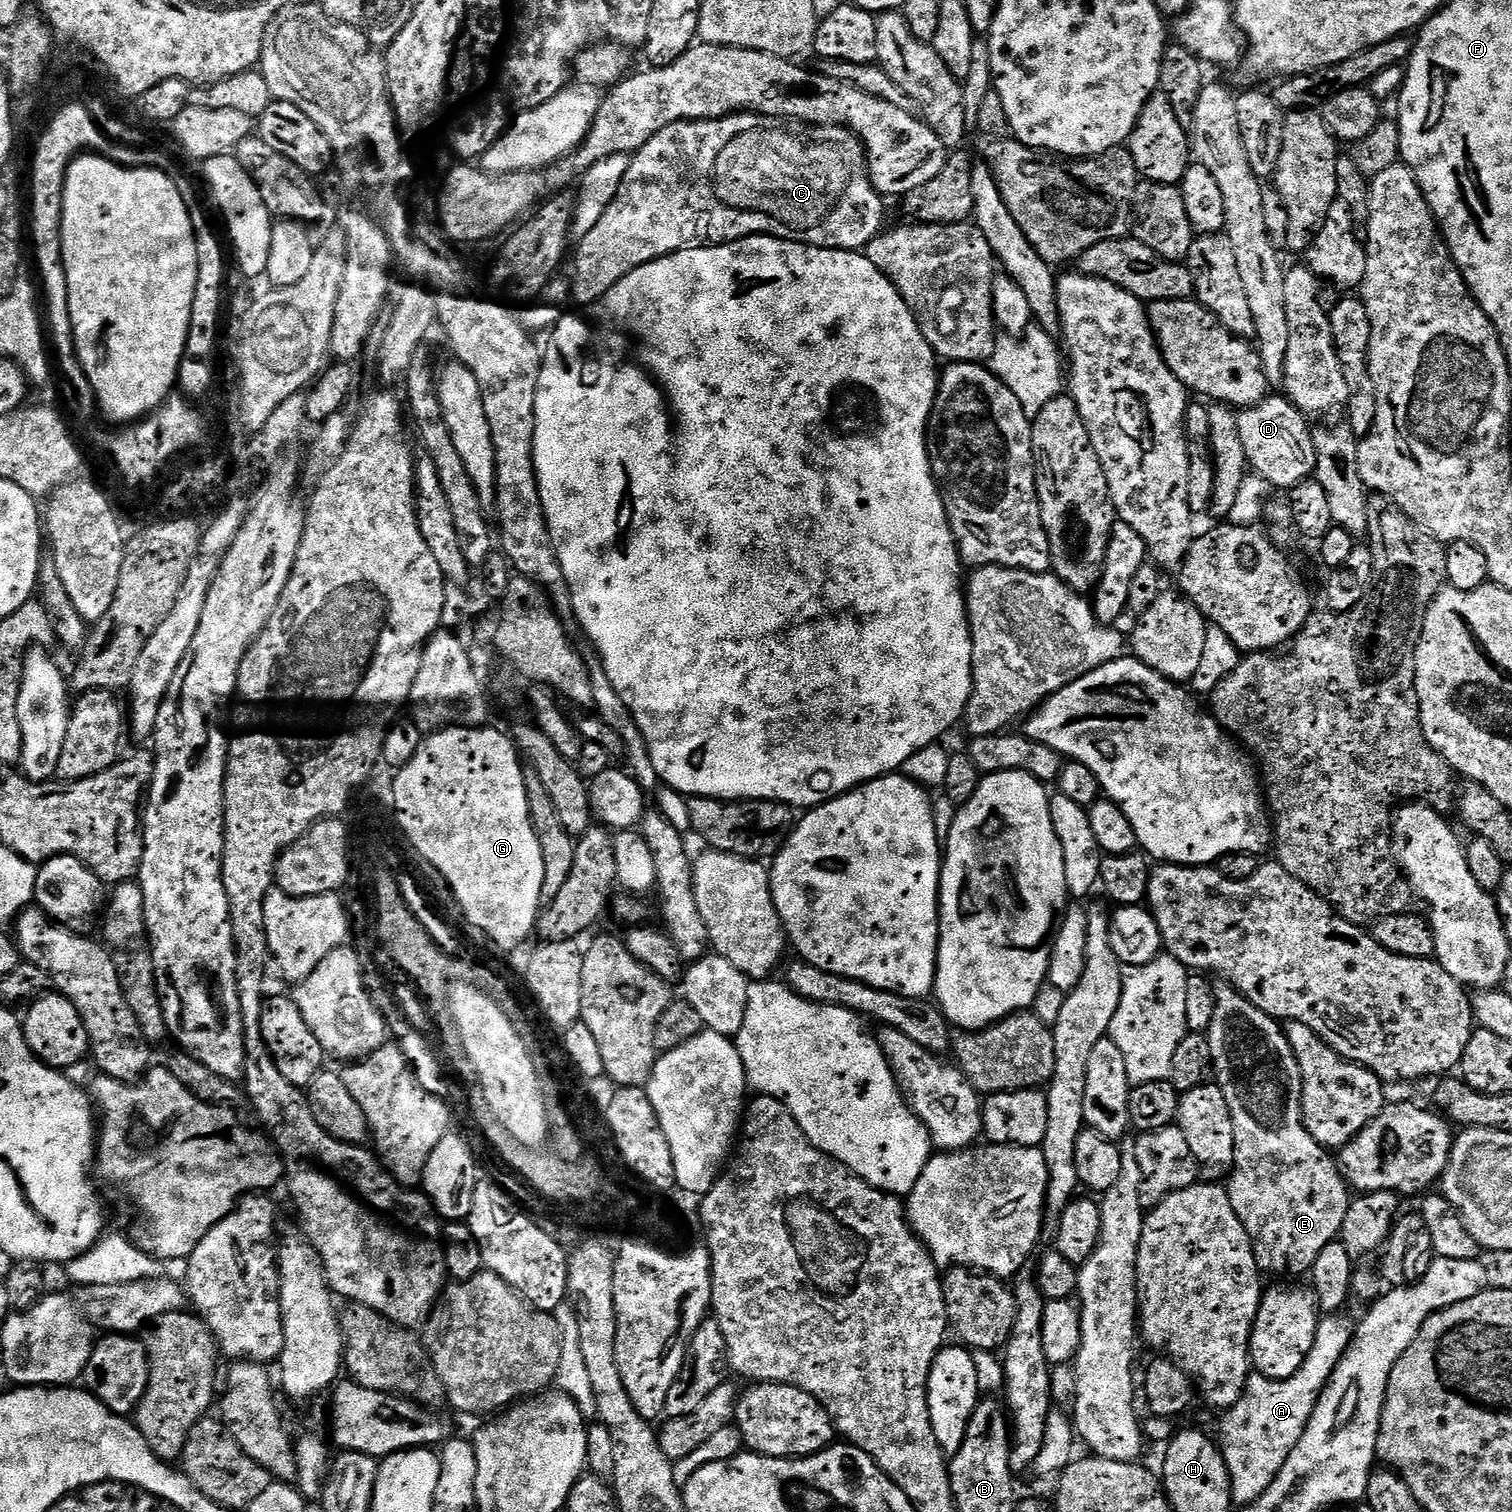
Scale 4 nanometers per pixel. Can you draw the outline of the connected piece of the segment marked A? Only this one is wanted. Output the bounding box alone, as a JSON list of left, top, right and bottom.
[1218,1314,1357,1505]

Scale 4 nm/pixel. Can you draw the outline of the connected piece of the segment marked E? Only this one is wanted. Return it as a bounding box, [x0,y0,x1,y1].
[1206,987,1350,1276]

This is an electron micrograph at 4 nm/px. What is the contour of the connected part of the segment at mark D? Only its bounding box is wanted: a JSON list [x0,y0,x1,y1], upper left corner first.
[1236,394,1315,490]

